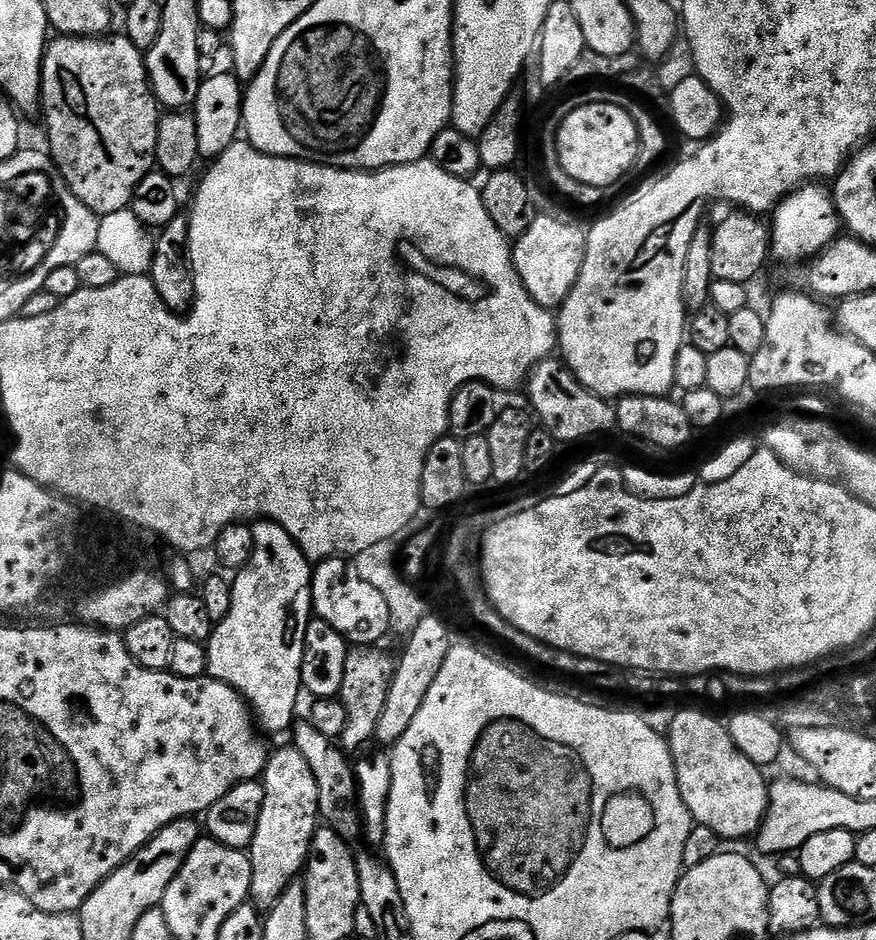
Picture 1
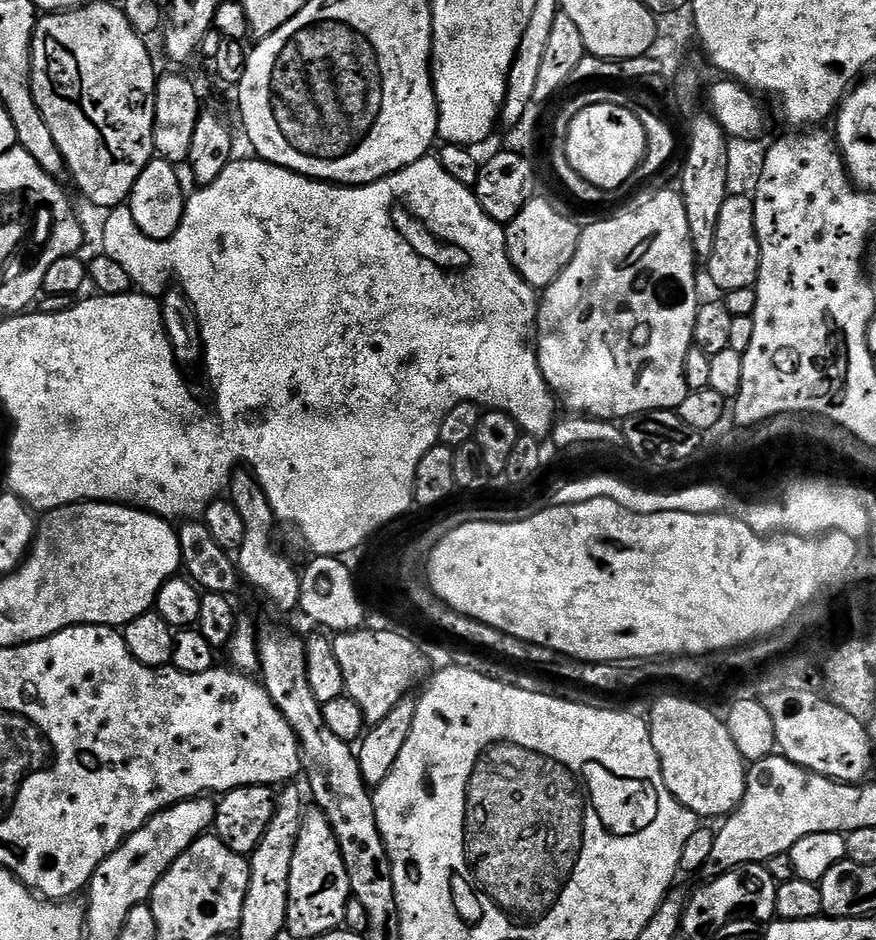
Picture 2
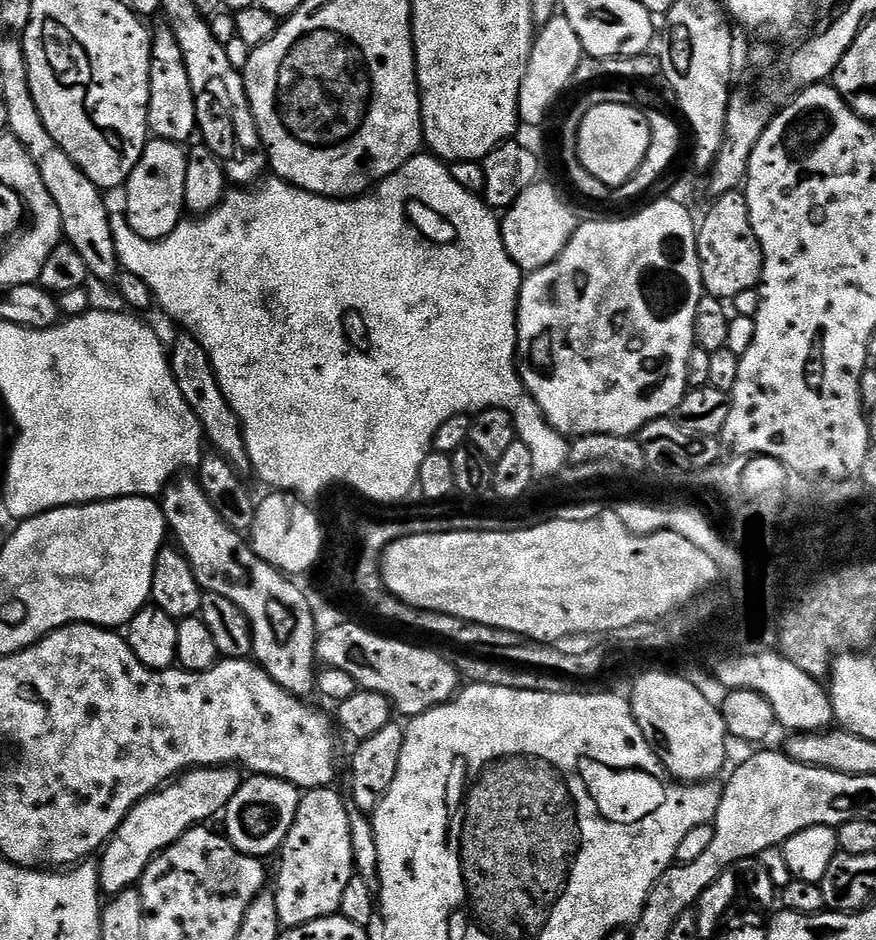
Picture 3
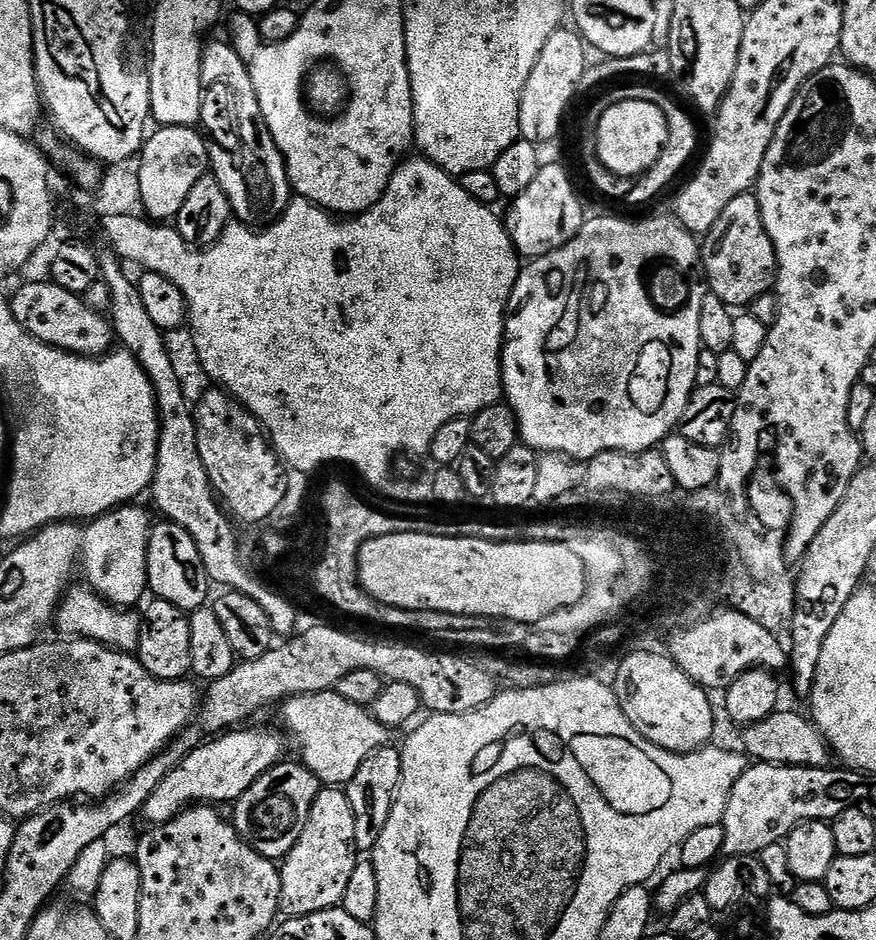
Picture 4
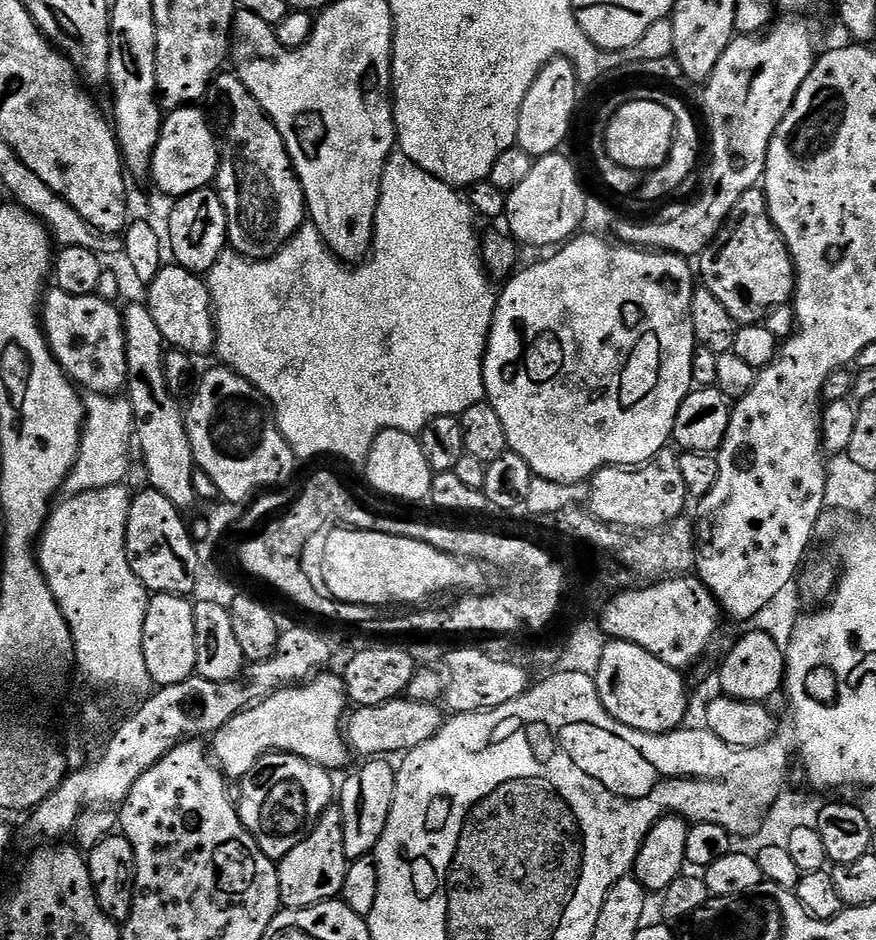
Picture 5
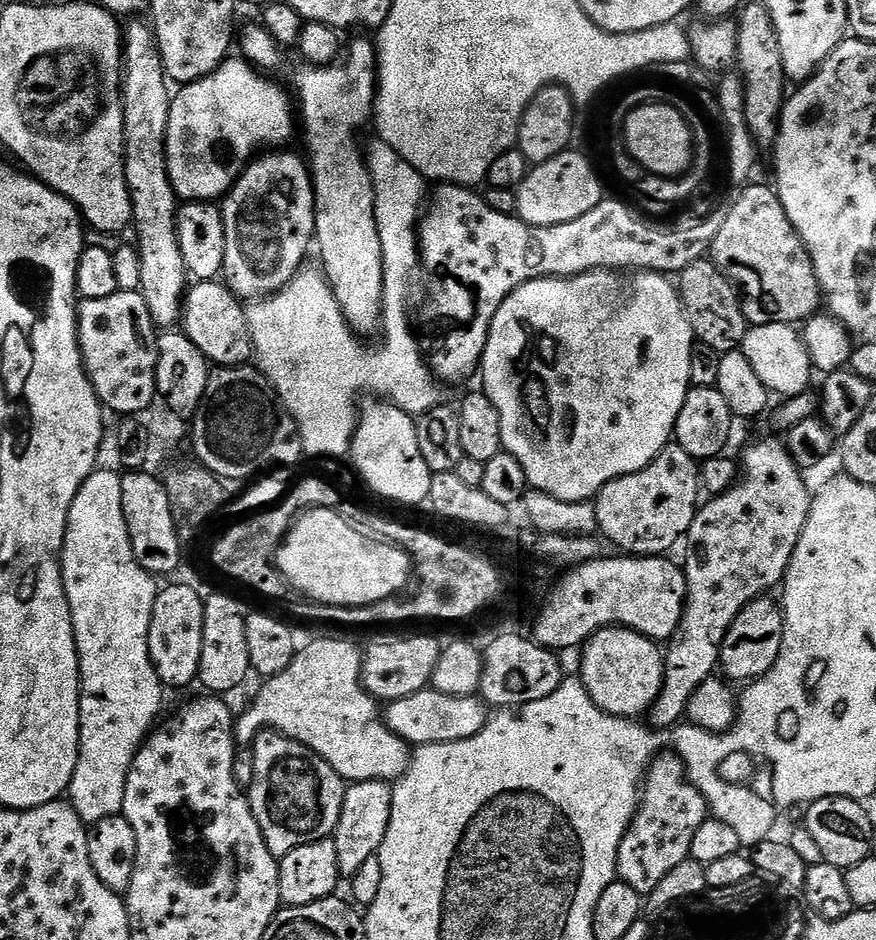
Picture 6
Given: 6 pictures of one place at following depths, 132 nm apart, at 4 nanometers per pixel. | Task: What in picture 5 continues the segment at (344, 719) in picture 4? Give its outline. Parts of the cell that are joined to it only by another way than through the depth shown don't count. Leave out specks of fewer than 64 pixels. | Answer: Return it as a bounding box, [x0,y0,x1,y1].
[346,698,446,758]

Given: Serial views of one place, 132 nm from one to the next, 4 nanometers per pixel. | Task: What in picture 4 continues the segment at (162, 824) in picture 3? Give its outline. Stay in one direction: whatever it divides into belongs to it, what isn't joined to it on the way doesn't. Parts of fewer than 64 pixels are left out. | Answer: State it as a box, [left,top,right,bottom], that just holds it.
[142,728,285,826]

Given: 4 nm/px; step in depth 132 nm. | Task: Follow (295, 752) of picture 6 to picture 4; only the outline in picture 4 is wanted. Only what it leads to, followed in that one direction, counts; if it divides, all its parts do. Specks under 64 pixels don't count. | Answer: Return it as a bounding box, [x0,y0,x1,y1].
[230,762,322,862]

